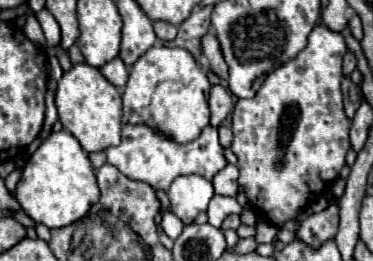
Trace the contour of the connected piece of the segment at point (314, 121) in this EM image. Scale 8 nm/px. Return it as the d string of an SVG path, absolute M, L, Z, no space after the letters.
M318 24L308 34L308 46L296 58L272 70L254 98L236 102L232 112L234 140L230 150L238 158L238 184L244 188L248 204L256 216L268 220L274 226L282 226L284 222L294 220L310 202L316 200L316 196L324 194L332 186L342 166L346 164L346 152L350 150L348 130L352 126L352 120L344 114L340 92L342 58L346 50L348 48L342 34L328 30L324 24Z

